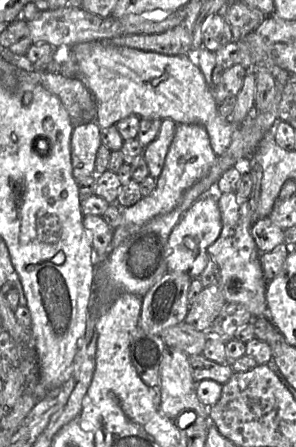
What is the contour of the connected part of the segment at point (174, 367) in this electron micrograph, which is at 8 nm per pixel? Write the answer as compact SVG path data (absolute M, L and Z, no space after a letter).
M166 347L160 365L159 407L175 422L186 411L193 411L202 418L208 417L208 408L196 394L196 382L188 358L182 350Z

